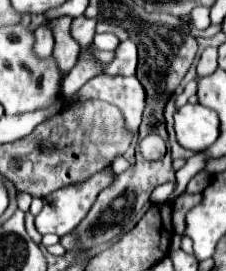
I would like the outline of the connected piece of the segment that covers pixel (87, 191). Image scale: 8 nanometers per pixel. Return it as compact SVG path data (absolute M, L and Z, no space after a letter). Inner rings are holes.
M99 171L91 179L67 185L43 199L43 209L35 217L35 227L41 235L55 233L59 237L71 233L89 213L97 195L113 183L113 171Z

